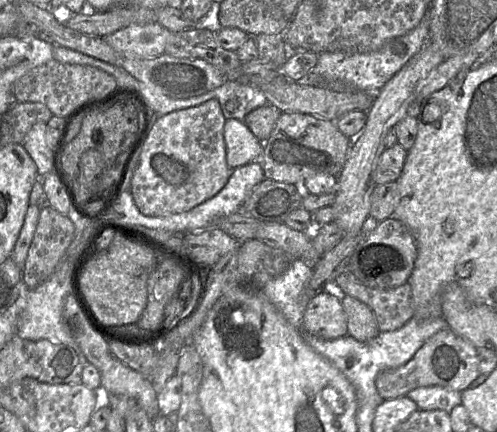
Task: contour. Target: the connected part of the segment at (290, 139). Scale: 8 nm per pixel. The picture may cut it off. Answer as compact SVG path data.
M282 112L270 136L263 142L260 162L265 178L301 186L304 180L317 174L338 177L352 140L333 121L300 112Z

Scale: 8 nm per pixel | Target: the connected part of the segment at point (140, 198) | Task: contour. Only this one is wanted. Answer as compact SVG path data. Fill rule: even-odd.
M215 99L158 117L144 142L139 165L130 184L134 202L142 214L163 216L188 211L212 198L225 186L231 174L226 162L225 121L220 104Z

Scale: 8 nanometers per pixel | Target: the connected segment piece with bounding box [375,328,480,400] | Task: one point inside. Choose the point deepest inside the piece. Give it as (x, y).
(446, 359)

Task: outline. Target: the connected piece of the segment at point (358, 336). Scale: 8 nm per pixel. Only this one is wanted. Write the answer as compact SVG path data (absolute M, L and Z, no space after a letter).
M341 295L341 303L347 316L348 335L360 342L369 342L380 333L370 307L349 295Z

